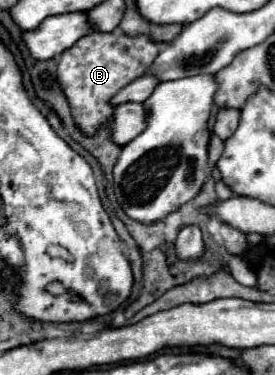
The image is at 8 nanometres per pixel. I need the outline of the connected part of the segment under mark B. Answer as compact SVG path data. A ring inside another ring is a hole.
M113 30L87 34L61 54L61 60L57 64L57 80L71 104L75 124L83 130L83 134L93 136L103 120L111 120L113 106L109 106L109 98L139 78L155 60L157 50L157 44L147 36L131 38L119 30Z

